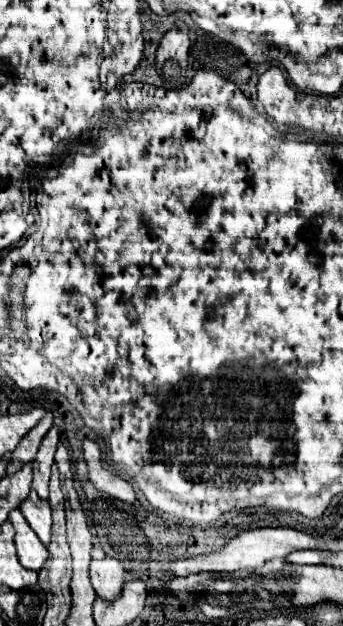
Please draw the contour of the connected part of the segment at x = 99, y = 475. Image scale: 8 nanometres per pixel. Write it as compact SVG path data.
M84 441L84 461L88 463L88 471L90 471L90 481L94 483L94 487L114 499L120 499L128 505L136 505L136 495L134 489L128 481L124 481L122 477L110 473L104 469L102 465L102 457L100 457L100 449L96 443L92 441Z

